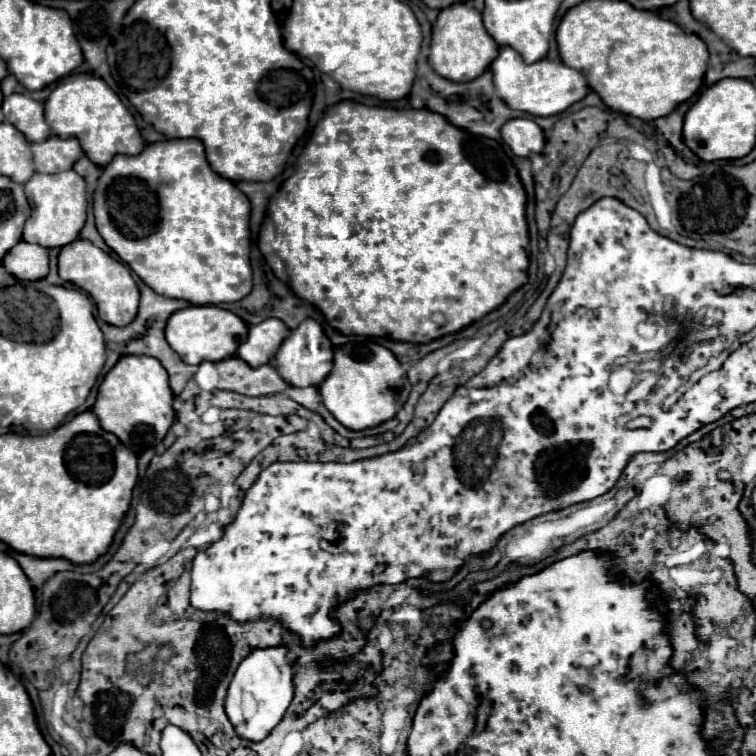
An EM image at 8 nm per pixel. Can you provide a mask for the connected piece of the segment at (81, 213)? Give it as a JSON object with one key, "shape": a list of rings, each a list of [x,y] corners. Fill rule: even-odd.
{"shape":[[[75,170],[59,174],[33,174],[25,184],[25,194],[31,206],[31,216],[25,222],[23,240],[45,248],[61,248],[79,238],[87,220],[87,194],[85,180]]]}

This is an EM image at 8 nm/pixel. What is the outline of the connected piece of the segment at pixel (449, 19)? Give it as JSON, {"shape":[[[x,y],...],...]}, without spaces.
{"shape":[[[453,4],[439,12],[439,18],[433,24],[431,54],[429,54],[429,64],[435,68],[437,74],[453,82],[469,82],[481,76],[497,54],[499,54],[499,46],[487,34],[481,22],[481,12],[477,12],[473,6]]]}

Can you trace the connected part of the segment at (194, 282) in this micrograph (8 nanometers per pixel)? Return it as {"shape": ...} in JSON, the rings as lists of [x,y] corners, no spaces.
{"shape":[[[197,138],[153,142],[137,156],[117,154],[99,178],[93,194],[93,212],[105,244],[161,296],[203,306],[237,302],[253,288],[249,262],[249,198],[231,180],[211,170],[205,148]]]}

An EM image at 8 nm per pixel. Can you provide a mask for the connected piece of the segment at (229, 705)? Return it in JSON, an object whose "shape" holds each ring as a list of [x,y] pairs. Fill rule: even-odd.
{"shape":[[[285,646],[253,650],[237,668],[227,696],[225,696],[225,714],[233,724],[235,732],[243,740],[261,742],[267,734],[281,722],[289,702],[293,698],[293,674],[295,668],[287,658],[289,650]]]}

